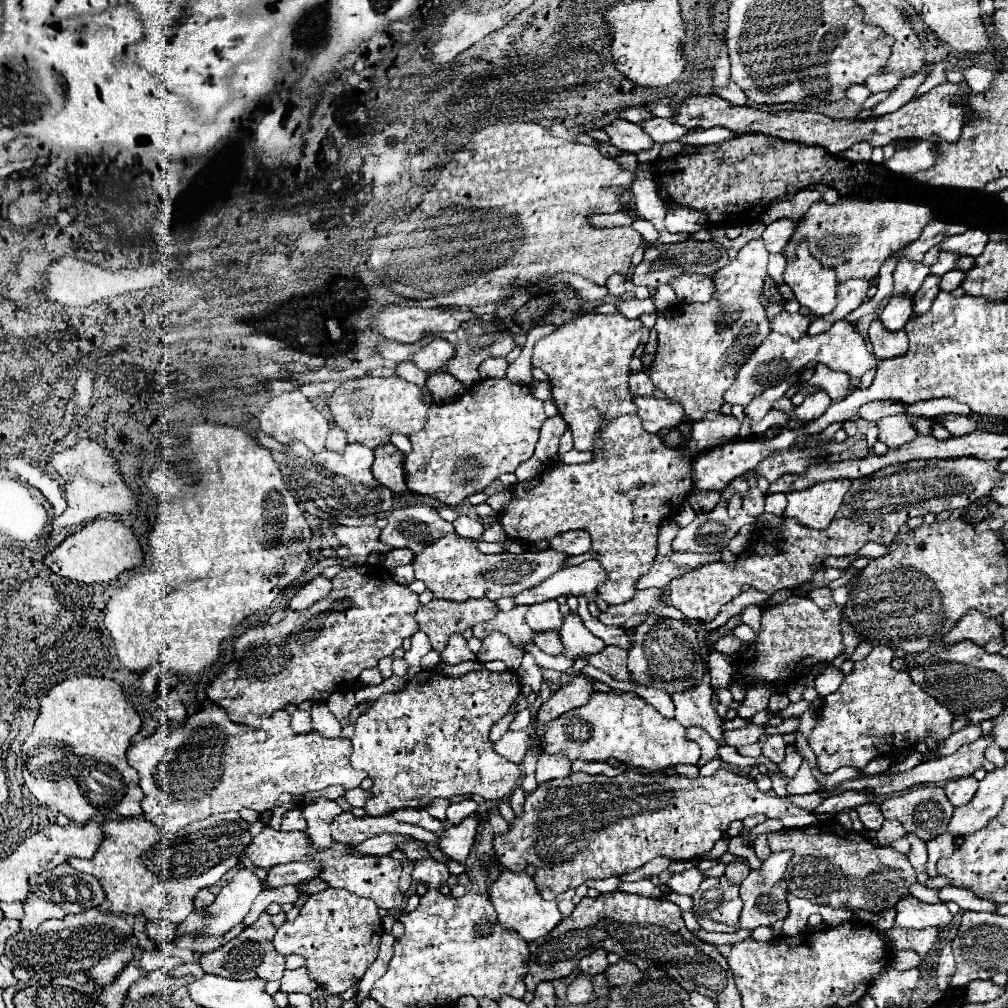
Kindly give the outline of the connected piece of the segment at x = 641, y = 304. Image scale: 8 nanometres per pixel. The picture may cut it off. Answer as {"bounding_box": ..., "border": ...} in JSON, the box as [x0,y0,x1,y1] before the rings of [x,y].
{"bounding_box":[616,297,656,319],"border":[[[650,297],[644,299],[644,301],[638,301],[638,299],[618,301],[616,307],[618,307],[618,313],[622,313],[622,315],[628,317],[628,319],[638,319],[638,317],[644,315],[644,313],[654,313],[654,311],[656,311],[656,307],[654,307],[654,303],[652,303]]]}

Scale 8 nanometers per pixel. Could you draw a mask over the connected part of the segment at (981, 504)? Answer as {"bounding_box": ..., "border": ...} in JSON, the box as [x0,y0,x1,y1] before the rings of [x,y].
{"bounding_box":[960,495,998,525],"border":[[[986,495],[986,497],[982,497],[982,499],[970,503],[970,505],[960,513],[960,519],[964,519],[966,523],[972,523],[972,525],[974,525],[974,523],[980,523],[982,519],[986,519],[988,515],[992,515],[996,509],[998,509],[998,503],[996,503],[990,495]]]}

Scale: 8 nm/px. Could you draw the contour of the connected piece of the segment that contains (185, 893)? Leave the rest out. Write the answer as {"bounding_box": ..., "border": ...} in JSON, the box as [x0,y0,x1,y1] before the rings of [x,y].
{"bounding_box":[68,813,252,923],"border":[[[222,813],[212,815],[202,821],[190,823],[188,827],[180,829],[178,833],[168,833],[148,819],[122,819],[122,821],[106,821],[102,825],[104,843],[100,843],[96,855],[92,859],[68,859],[68,865],[76,871],[94,875],[106,895],[108,911],[110,913],[124,913],[124,915],[144,915],[148,921],[160,919],[164,923],[180,923],[192,913],[194,909],[194,895],[202,887],[214,887],[232,867],[236,867],[240,855],[252,841],[248,831],[248,823],[240,819],[238,813]]]}

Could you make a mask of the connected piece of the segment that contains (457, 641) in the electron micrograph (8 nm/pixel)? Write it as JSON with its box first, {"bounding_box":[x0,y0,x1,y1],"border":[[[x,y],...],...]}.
{"bounding_box":[442,635,474,665],"border":[[[452,635],[448,645],[446,645],[446,651],[442,653],[442,663],[446,665],[458,665],[462,661],[474,661],[474,653],[468,649],[466,645],[466,639],[462,635]]]}

